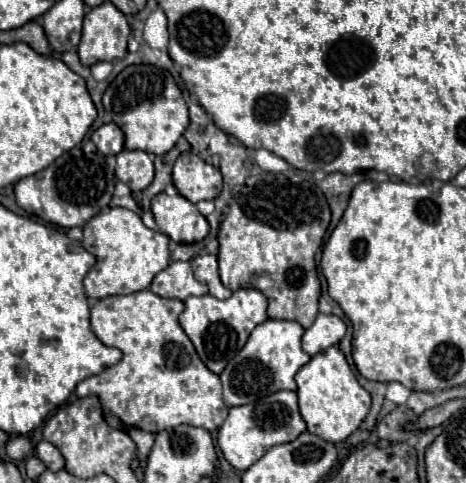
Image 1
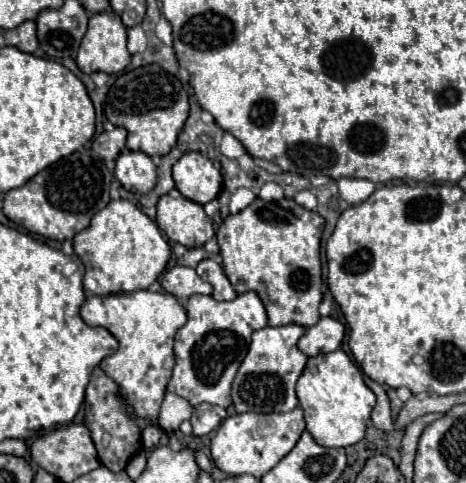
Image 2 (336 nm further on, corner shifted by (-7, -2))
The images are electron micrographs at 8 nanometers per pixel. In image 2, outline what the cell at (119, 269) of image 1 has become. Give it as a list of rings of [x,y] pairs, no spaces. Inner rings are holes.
[[[112,200],[104,210],[100,210],[88,228],[78,232],[74,236],[74,252],[84,262],[86,274],[84,274],[84,290],[88,294],[118,294],[118,292],[134,292],[134,290],[146,290],[156,278],[164,272],[168,260],[170,260],[170,244],[160,234],[154,220],[150,220],[136,204],[128,200]]]

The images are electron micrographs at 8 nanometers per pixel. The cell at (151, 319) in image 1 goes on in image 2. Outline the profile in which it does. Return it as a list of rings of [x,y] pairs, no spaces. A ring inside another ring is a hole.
[[[138,290],[130,294],[88,296],[80,308],[80,316],[88,326],[102,326],[120,342],[120,350],[100,362],[100,368],[118,384],[118,396],[132,406],[134,414],[148,420],[158,420],[160,404],[166,386],[172,378],[174,334],[186,322],[186,310],[166,292]]]

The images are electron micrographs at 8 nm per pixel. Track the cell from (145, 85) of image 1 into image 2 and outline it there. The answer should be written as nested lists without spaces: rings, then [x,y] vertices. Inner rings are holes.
[[[158,64],[140,66],[136,70],[120,74],[110,86],[104,104],[106,118],[114,126],[122,126],[128,130],[126,148],[144,152],[148,156],[164,156],[174,148],[188,112],[188,94],[182,88],[180,80]]]

